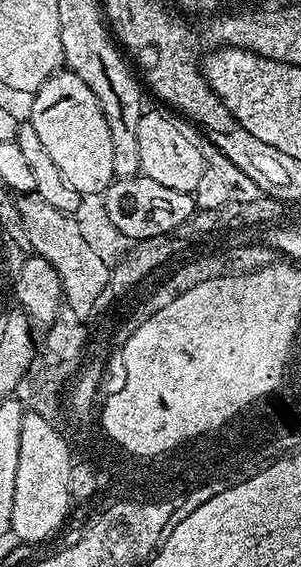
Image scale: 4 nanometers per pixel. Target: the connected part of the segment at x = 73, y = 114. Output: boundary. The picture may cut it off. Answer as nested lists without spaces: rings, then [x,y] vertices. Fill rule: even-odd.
[[[62,69],[39,88],[31,102],[31,122],[35,133],[39,133],[43,146],[47,153],[51,153],[55,165],[59,165],[63,177],[67,177],[67,181],[79,189],[82,197],[101,195],[115,179],[111,165],[111,133],[91,89],[87,89],[87,85],[83,85],[73,71]]]

